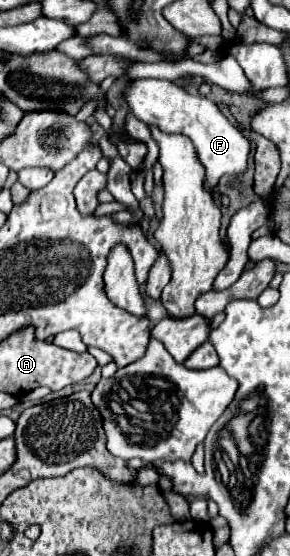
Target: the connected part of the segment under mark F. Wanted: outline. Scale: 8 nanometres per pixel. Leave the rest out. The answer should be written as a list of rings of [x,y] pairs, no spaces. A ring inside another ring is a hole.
[[[131,79],[123,95],[133,115],[143,123],[159,125],[167,133],[187,135],[193,141],[199,159],[203,159],[201,163],[209,173],[207,179],[211,187],[219,181],[221,175],[241,177],[247,171],[247,159],[251,153],[249,141],[227,121],[227,117],[223,117],[219,107],[207,97],[199,93],[191,95],[165,79]]]

